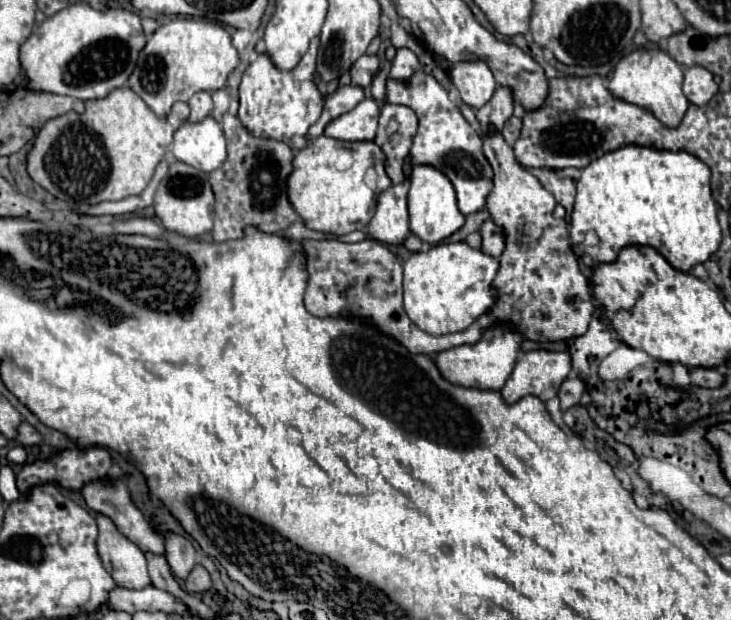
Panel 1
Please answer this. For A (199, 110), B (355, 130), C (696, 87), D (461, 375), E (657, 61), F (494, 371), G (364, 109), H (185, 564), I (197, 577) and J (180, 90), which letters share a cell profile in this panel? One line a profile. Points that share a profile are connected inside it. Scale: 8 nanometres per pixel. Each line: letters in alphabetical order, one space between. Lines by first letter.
A
B G
C
D F
E
H
I
J

